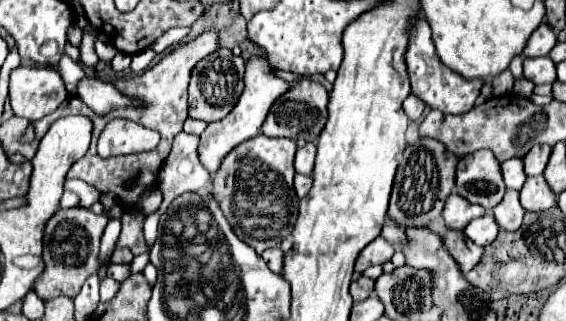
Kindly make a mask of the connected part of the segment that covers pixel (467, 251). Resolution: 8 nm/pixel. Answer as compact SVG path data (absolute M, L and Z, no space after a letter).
M447 230L443 234L443 238L445 238L445 248L449 250L449 254L453 254L453 258L461 266L463 274L467 274L469 270L473 270L479 264L485 248L477 246L475 242L471 242L463 232Z

